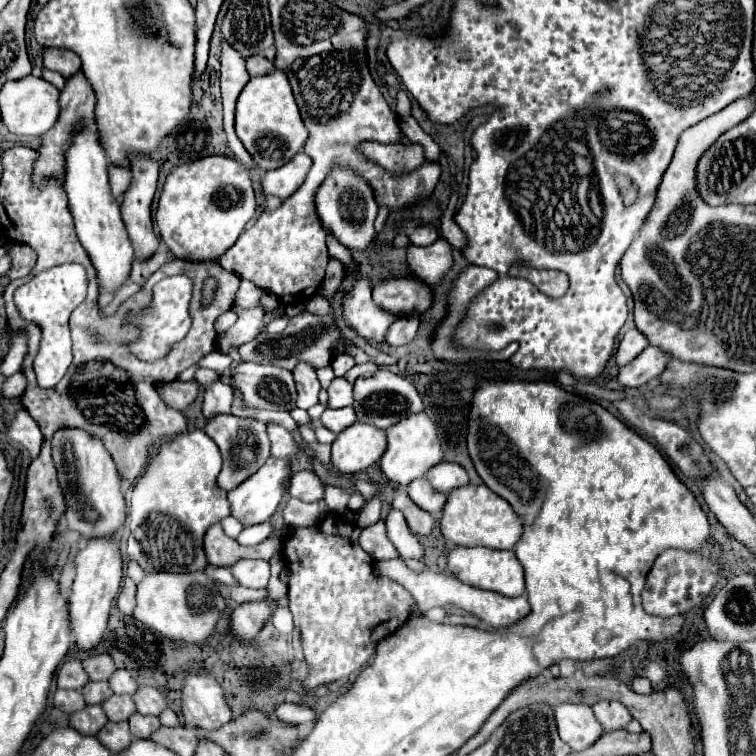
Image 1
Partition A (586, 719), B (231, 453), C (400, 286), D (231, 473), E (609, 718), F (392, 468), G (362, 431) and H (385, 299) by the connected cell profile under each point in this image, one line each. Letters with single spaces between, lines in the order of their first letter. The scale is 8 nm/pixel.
A
B D
C H
E
F
G

